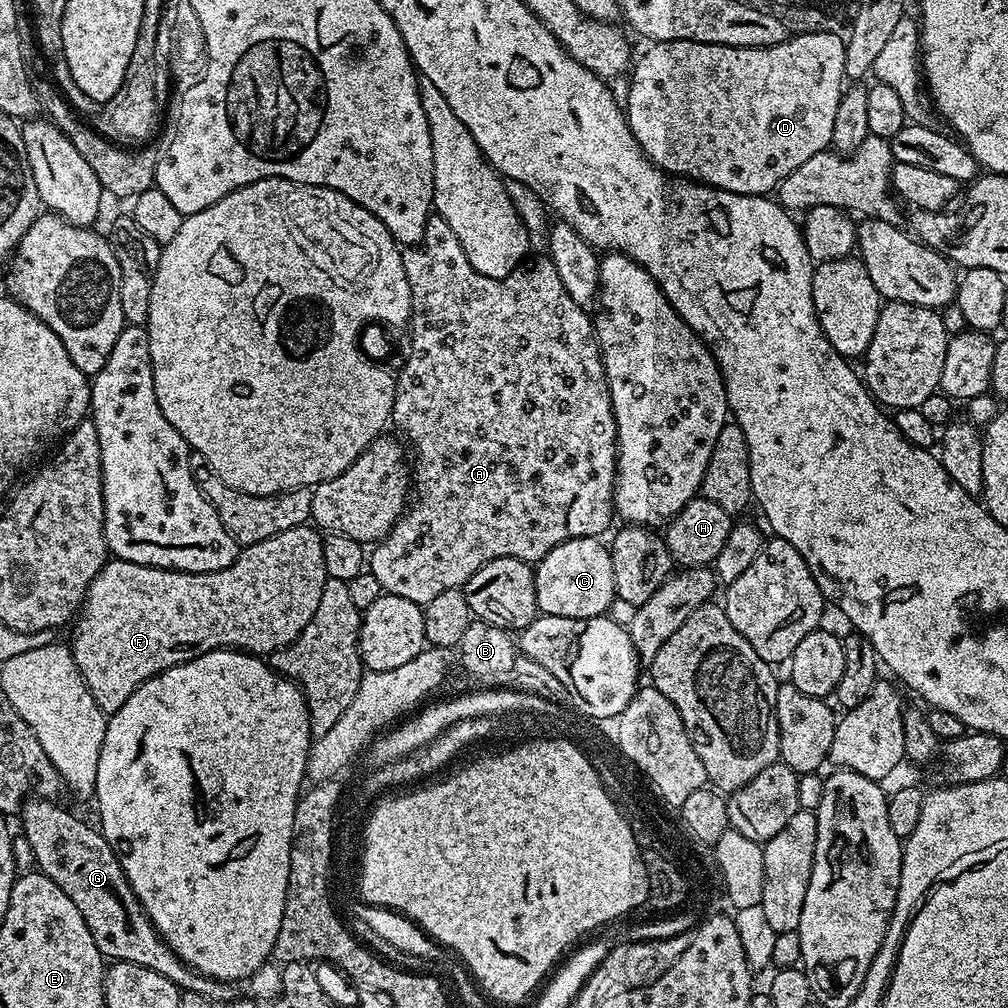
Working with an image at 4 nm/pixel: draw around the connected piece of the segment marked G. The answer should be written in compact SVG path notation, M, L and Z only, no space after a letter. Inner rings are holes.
M28 828L23 832L30 832L27 840L33 850L34 861L37 869L45 876L48 876L64 893L68 894L74 906L77 906L78 912L82 914L83 921L90 927L90 934L94 937L94 944L105 959L122 962L128 961L134 965L146 966L147 969L154 970L155 973L162 974L173 985L181 991L194 992L202 994L213 1002L223 1002L235 997L235 988L227 981L210 979L208 976L202 976L199 972L193 971L188 965L181 962L177 956L170 950L169 946L156 932L156 928L150 922L144 908L137 902L128 880L125 878L121 864L113 852L113 848L106 842L103 835L99 838L88 838L86 846L72 846L74 842L56 842L54 838L46 838L44 832L38 832L34 828Z

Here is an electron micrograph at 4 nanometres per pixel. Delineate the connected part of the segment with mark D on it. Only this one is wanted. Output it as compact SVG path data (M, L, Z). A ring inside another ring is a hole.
M827 30L792 34L780 44L775 44L769 48L735 48L734 46L707 44L693 40L661 40L653 43L649 47L652 49L641 60L639 57L631 69L632 81L628 84L628 104L626 100L628 128L640 144L640 151L657 168L661 168L663 172L673 176L708 184L711 188L721 188L734 194L764 196L771 193L780 181L786 178L786 174L798 170L798 166L802 166L802 162L806 162L806 158L814 158L814 154L825 151L832 143L834 114L838 114L838 102L846 88L844 74L845 41L841 37L839 40L833 32Z

